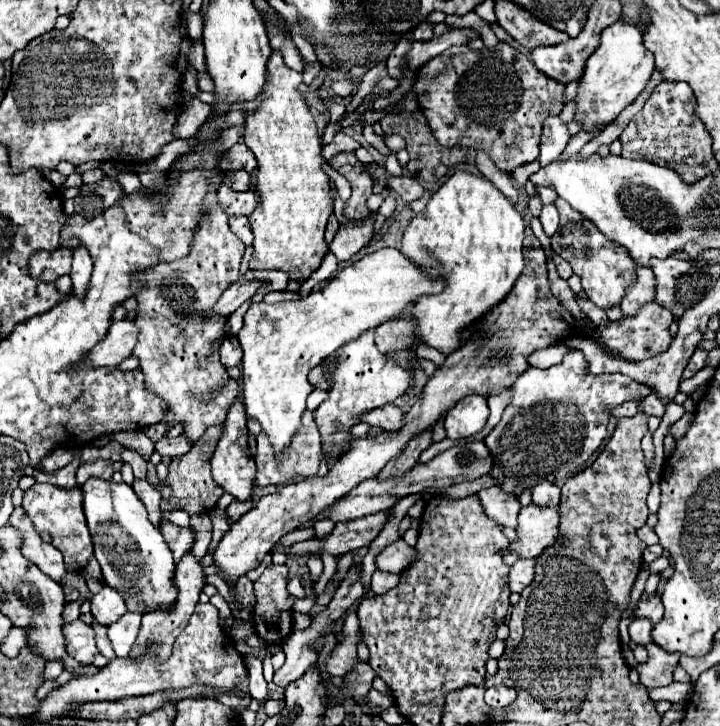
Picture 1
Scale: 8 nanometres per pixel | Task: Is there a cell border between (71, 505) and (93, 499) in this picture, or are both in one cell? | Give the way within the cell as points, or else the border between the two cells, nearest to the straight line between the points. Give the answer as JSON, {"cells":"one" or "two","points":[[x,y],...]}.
{"cells":"two","points":[[81,486],[81,490],[83,491],[84,515],[87,521],[87,526],[90,530],[90,535],[92,536],[92,543],[94,546],[93,556]]}

